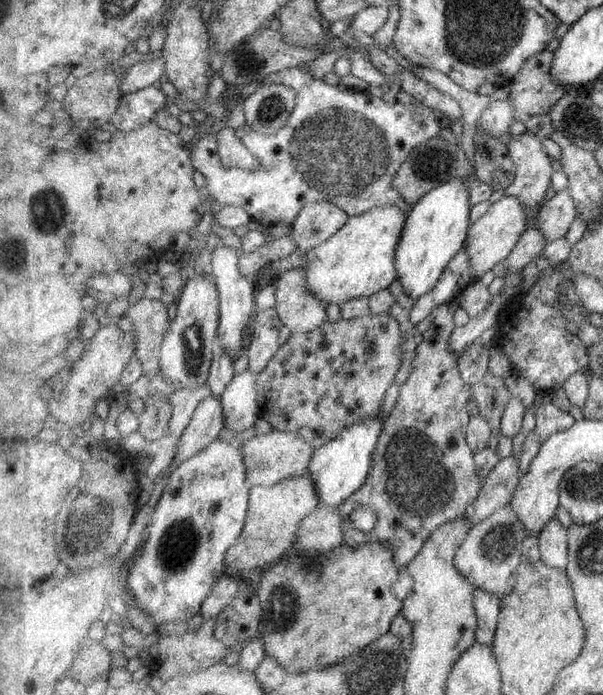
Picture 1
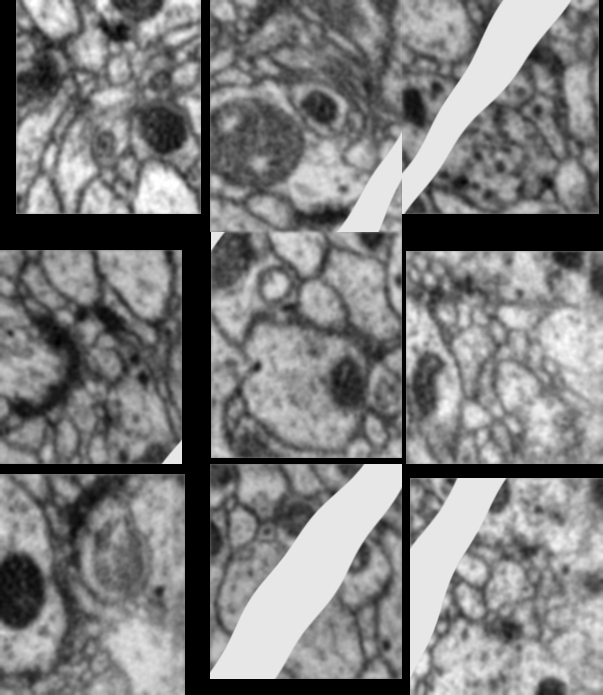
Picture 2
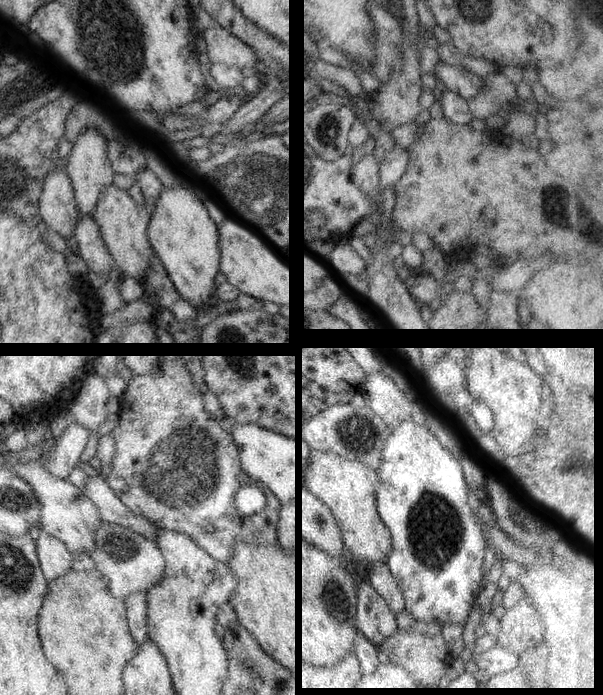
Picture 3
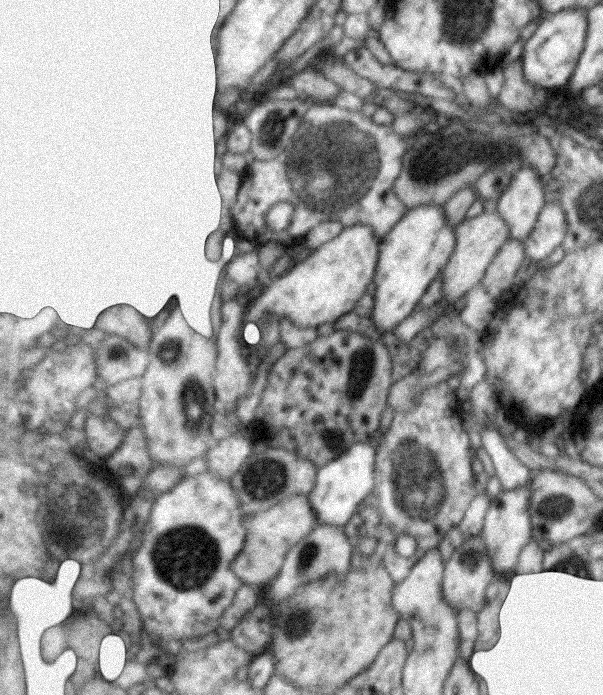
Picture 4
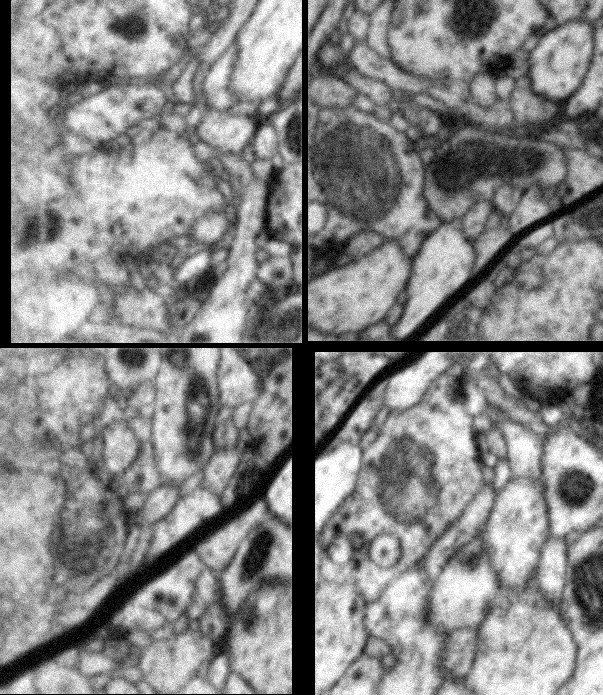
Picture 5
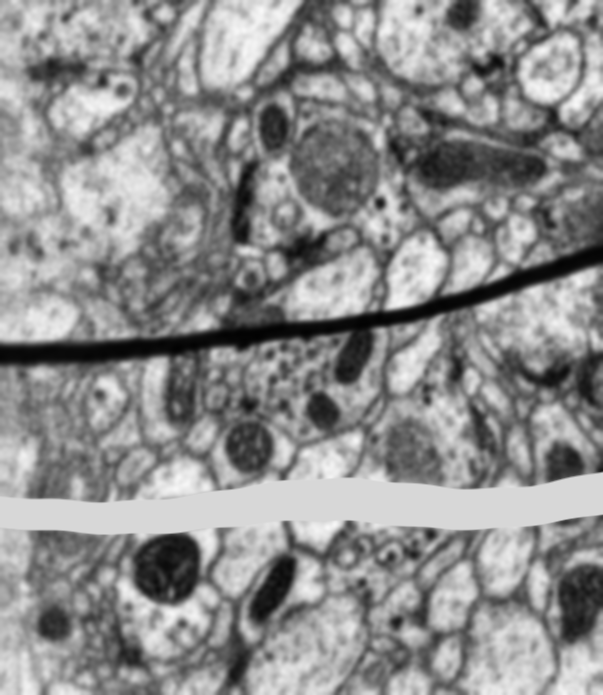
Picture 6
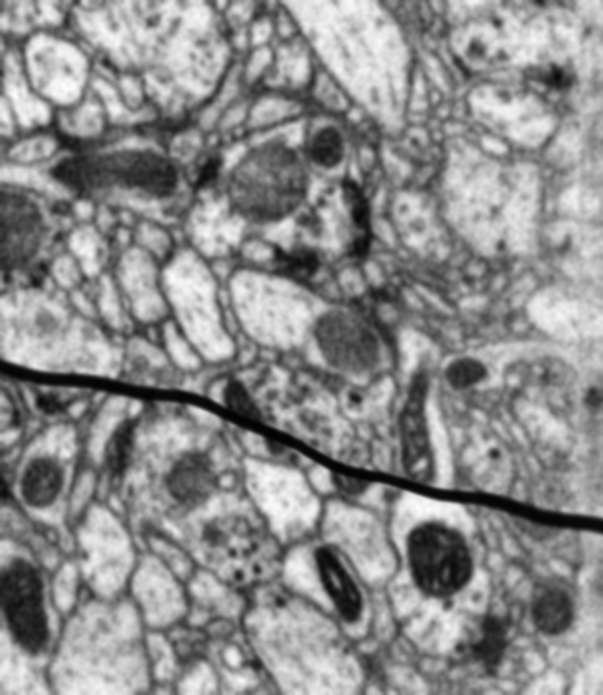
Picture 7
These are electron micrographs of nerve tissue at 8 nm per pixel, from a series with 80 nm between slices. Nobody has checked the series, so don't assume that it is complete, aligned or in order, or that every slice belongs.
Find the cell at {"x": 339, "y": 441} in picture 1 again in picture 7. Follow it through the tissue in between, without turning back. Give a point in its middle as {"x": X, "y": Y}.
{"x": 289, "y": 510}

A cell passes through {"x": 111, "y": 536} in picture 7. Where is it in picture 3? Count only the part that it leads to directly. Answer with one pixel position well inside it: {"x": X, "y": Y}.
{"x": 66, "y": 516}

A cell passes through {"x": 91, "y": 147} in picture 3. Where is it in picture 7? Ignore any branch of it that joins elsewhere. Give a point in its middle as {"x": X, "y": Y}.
{"x": 90, "y": 249}

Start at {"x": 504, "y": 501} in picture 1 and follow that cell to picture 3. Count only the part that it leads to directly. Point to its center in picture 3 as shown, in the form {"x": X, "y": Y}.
{"x": 111, "y": 513}

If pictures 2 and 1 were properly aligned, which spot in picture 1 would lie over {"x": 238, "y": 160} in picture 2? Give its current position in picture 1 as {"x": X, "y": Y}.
{"x": 352, "y": 173}

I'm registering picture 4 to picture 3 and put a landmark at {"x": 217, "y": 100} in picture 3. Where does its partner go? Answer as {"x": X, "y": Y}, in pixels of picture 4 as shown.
{"x": 370, "y": 51}

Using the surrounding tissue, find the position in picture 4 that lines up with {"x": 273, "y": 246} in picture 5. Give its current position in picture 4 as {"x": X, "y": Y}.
{"x": 239, "y": 247}

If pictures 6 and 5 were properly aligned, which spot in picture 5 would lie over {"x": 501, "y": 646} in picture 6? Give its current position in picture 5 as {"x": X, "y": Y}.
{"x": 514, "y": 651}

